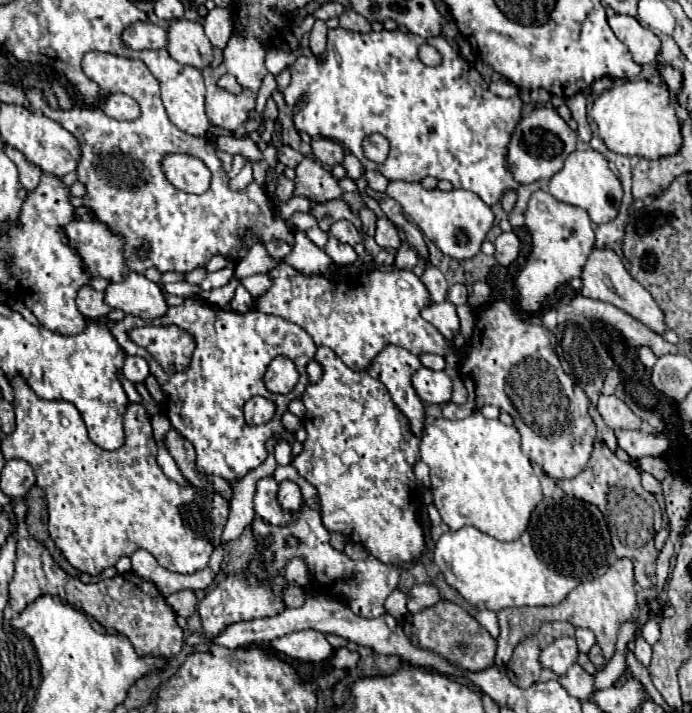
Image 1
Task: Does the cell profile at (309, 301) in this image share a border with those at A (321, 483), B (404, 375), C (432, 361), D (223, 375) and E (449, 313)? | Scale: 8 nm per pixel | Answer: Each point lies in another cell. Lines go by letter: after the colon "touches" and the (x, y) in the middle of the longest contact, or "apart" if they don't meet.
A: touches (341, 358)
B: touches (393, 345)
C: touches (432, 353)
D: touches (291, 323)
E: touches (433, 325)

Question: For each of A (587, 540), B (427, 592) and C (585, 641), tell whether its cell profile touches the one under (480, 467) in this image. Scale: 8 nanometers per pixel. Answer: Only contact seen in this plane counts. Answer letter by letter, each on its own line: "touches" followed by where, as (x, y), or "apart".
A: touches (495, 537)
B: apart
C: apart

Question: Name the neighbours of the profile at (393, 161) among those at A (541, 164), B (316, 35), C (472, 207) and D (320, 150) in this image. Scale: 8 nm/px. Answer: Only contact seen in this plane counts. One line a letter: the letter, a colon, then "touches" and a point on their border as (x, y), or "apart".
A: touches (506, 154)
B: touches (325, 46)
C: touches (475, 195)
D: touches (332, 139)

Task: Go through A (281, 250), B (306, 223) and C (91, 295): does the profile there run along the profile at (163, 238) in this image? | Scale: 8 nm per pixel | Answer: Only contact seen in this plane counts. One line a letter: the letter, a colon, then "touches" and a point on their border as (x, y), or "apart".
A: touches (279, 240)
B: touches (289, 226)
C: apart

